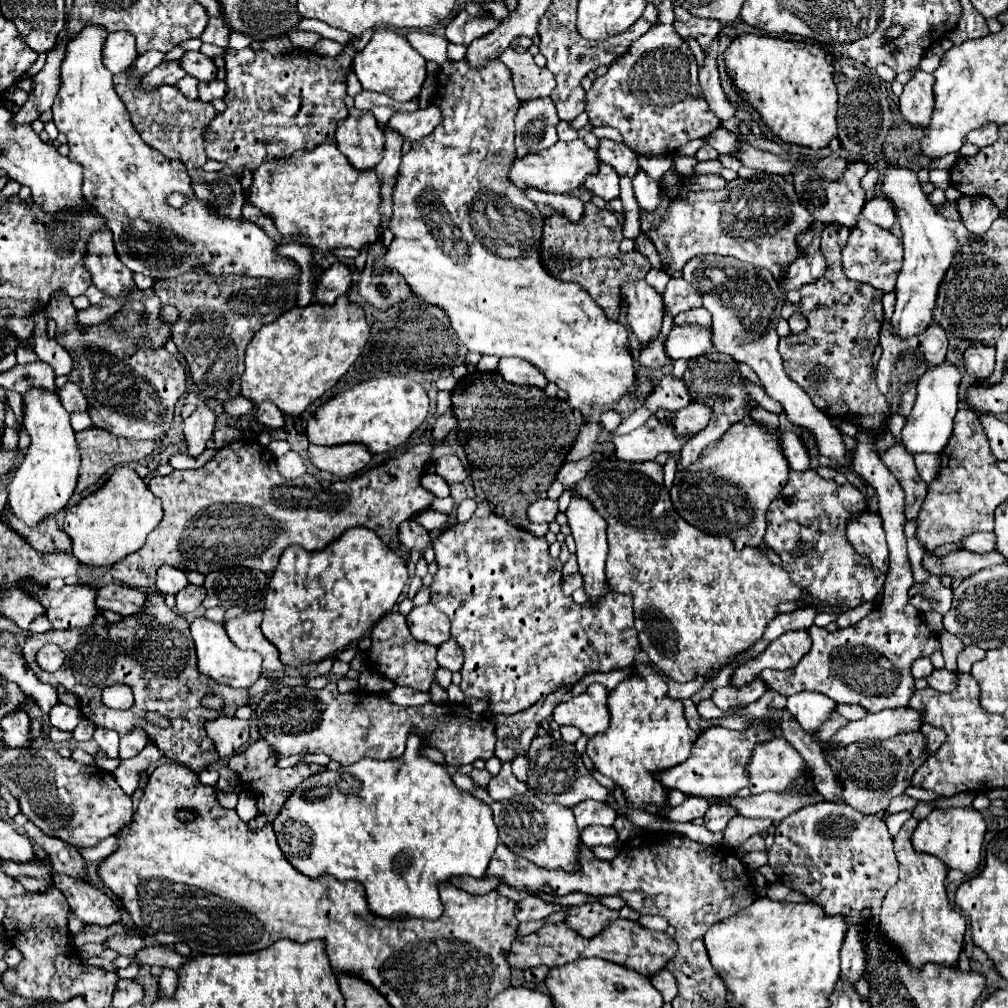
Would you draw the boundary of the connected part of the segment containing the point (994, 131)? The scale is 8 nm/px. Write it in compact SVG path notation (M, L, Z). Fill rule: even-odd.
M986 124L984 128L978 128L978 130L970 132L968 142L976 144L976 146L988 146L988 144L992 144L996 138L998 138L998 126Z

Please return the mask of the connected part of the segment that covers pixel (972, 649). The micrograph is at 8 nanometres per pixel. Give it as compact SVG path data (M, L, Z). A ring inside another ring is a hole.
M966 646L960 656L958 656L958 672L970 672L972 664L984 658L984 650L980 650L978 646Z

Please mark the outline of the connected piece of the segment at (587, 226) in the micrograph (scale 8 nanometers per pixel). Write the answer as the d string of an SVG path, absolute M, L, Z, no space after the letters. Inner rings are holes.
M592 202L584 204L584 214L580 222L570 222L562 214L552 214L544 222L542 260L546 268L550 268L550 272L554 272L554 276L558 276L560 280L576 280L604 310L608 320L618 320L620 316L620 284L632 276L636 278L636 274L646 276L646 272L650 270L648 258L640 252L620 252L620 240L622 226L616 216L606 208L596 208Z

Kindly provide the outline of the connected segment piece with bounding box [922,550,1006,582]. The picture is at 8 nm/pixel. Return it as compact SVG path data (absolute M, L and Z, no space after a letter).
M952 550L946 556L936 556L936 554L924 552L924 558L922 558L922 566L928 574L938 576L938 578L950 576L952 580L958 580L958 582L986 566L1004 564L1004 562L1006 560L1002 560L1002 556L998 556L998 552L974 554L968 550Z

